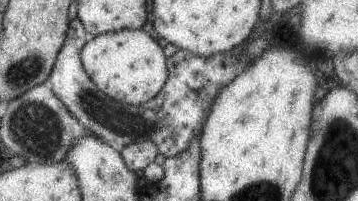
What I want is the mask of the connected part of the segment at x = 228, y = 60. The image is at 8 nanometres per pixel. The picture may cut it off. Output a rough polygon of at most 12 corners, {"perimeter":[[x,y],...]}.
{"perimeter":[[76,17],[48,75],[88,132],[160,159],[200,133],[211,100],[255,59],[178,48],[145,103],[118,102],[85,73]]}

